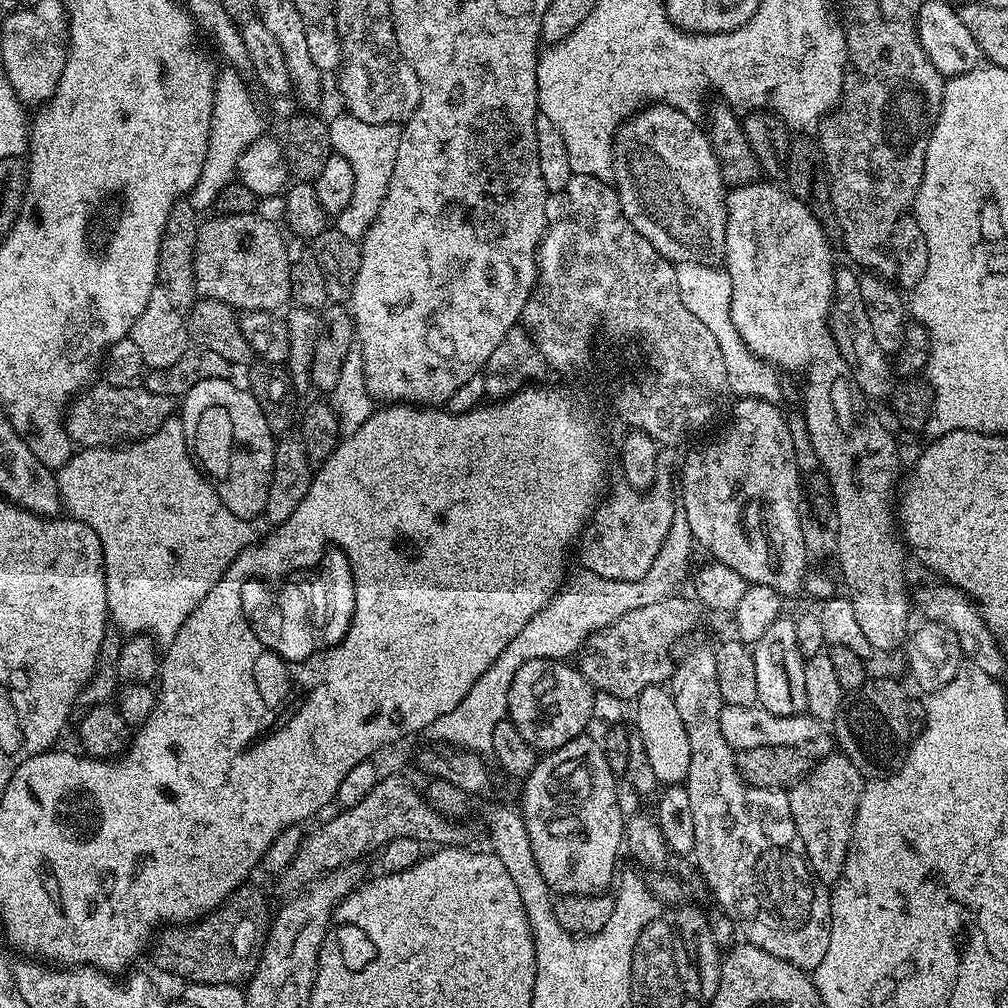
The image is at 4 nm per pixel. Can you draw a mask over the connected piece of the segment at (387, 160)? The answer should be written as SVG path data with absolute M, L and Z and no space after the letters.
M351 118L328 124L333 153L346 158L346 162L350 162L350 170L354 170L354 194L346 210L342 210L342 214L334 220L335 231L346 234L346 238L363 241L369 226L374 222L382 206L382 198L386 198L390 174L394 174L394 158L398 158L401 131L401 125L398 124L367 124Z

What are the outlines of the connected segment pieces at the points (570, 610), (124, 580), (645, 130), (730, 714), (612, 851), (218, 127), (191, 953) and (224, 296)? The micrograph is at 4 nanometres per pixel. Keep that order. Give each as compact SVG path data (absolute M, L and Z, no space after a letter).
M580 570L580 573L571 580L572 577L557 591L544 609L534 618L530 618L530 622L526 622L526 626L522 626L522 634L518 634L518 638L514 638L514 642L510 642L510 646L506 646L506 650L502 650L502 654L498 654L498 658L492 663L490 670L486 670L486 674L482 674L482 678L478 678L478 682L474 682L474 686L470 686L470 698L462 698L462 702L458 702L458 710L454 710L454 718L460 724L460 738L464 742L468 742L470 746L482 746L482 754L491 753L492 740L488 734L490 734L490 730L494 730L494 722L498 722L498 718L507 717L510 682L514 682L514 674L518 674L518 670L522 670L522 666L526 662L531 660L567 661L579 653L580 647L590 634L602 630L603 627L609 627L616 619L622 618L624 614L630 612L628 611L628 582L618 582L614 578L602 578L587 570Z
M178 418L164 420L160 428L127 446L80 448L58 469L55 478L63 511L71 519L90 526L98 534L98 542L102 542L108 615L124 634L147 634L157 641L171 641L202 598L226 574L230 562L242 550L260 543L270 528L263 518L243 520L226 510L190 455L184 427Z
M653 104L637 112L636 115L632 116L629 120L625 120L624 123L616 129L616 138L612 145L612 170L610 176L614 181L616 194L620 199L622 214L628 219L630 226L634 226L634 230L638 230L638 234L642 234L642 238L646 238L646 242L650 242L650 246L654 246L654 250L658 250L658 254L662 254L677 266L682 264L715 265L724 259L726 214L728 213L726 185L720 174L720 164L717 163L716 155L712 152L712 143L708 140L707 131L705 131L701 125L699 128L696 123L697 121L686 112L679 112L676 108L671 108L665 104Z
M725 704L720 712L720 734L723 743L728 743L732 750L754 750L756 746L790 746L806 758L823 758L834 752L834 736L826 729L825 721L815 720L813 716L775 716L770 710L759 706L730 706Z
M587 734L576 736L570 742L563 744L561 748L541 755L537 759L534 770L523 781L524 793L520 796L520 804L518 803L518 811L526 822L526 834L530 836L530 850L534 852L534 862L538 862L538 870L542 874L542 878L546 882L546 886L553 893L560 896L594 896L605 891L604 888L612 880L612 875L616 872L616 859L619 858L620 852L622 856L622 845L624 844L624 826L626 823L625 813L620 813L620 800L616 797L616 784L618 784L617 776L611 772L610 766L606 762L606 754L599 748L598 744L589 738Z
M225 67L216 77L206 162L190 193L190 203L197 213L204 214L207 208L211 209L215 205L220 191L237 179L238 158L242 158L246 146L250 146L250 142L254 142L259 136L265 135L264 116L244 80L247 79L230 67Z
M245 882L235 888L224 901L204 913L198 920L179 926L165 926L159 929L158 935L151 941L152 960L162 971L172 971L178 979L188 984L235 984L243 985L251 980L254 970L260 961L260 952L264 948L266 935L266 916L260 905L260 896L252 892L251 883Z
M256 212L237 216L216 214L213 220L200 224L194 274L196 291L203 299L226 302L241 313L276 312L289 303L292 260L286 236L260 215Z

